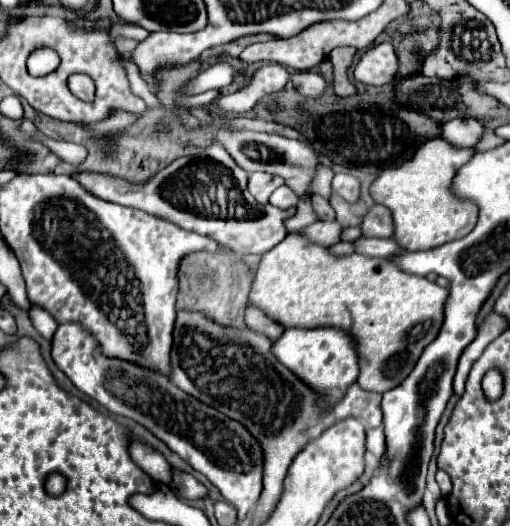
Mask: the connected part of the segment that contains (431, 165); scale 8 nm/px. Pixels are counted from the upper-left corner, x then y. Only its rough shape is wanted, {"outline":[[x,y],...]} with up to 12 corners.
{"outline":[[441,138],[371,184],[403,250],[459,240],[477,208],[449,192],[473,156]]}

